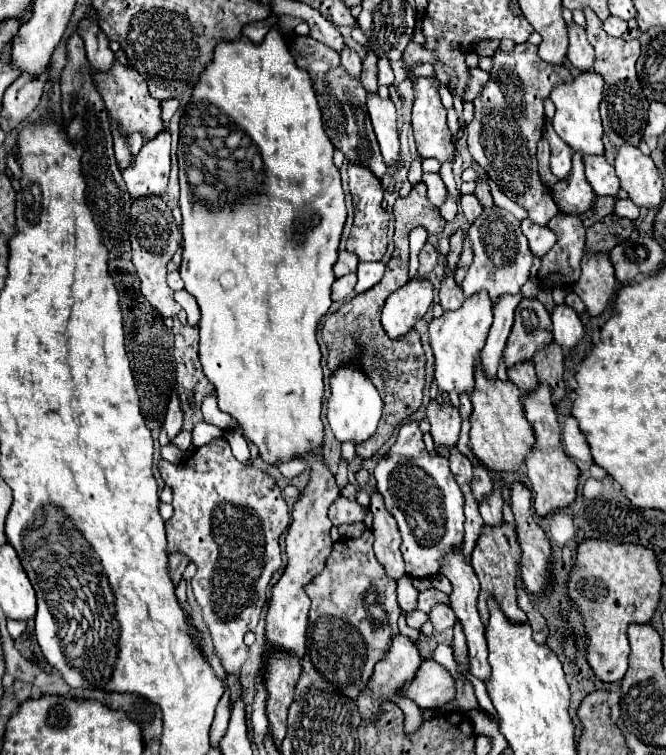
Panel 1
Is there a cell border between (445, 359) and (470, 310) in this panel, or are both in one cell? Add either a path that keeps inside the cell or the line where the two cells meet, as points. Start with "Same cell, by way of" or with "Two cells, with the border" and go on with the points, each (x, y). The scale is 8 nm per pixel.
Same cell, by way of (457, 336)

